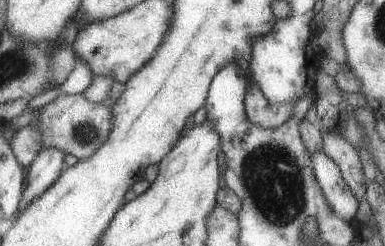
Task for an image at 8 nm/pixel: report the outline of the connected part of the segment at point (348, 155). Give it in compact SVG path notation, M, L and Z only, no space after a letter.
M319 128L322 132L323 149L341 170L343 179L359 202L366 196L366 177L360 155L353 145L341 137L341 134Z

